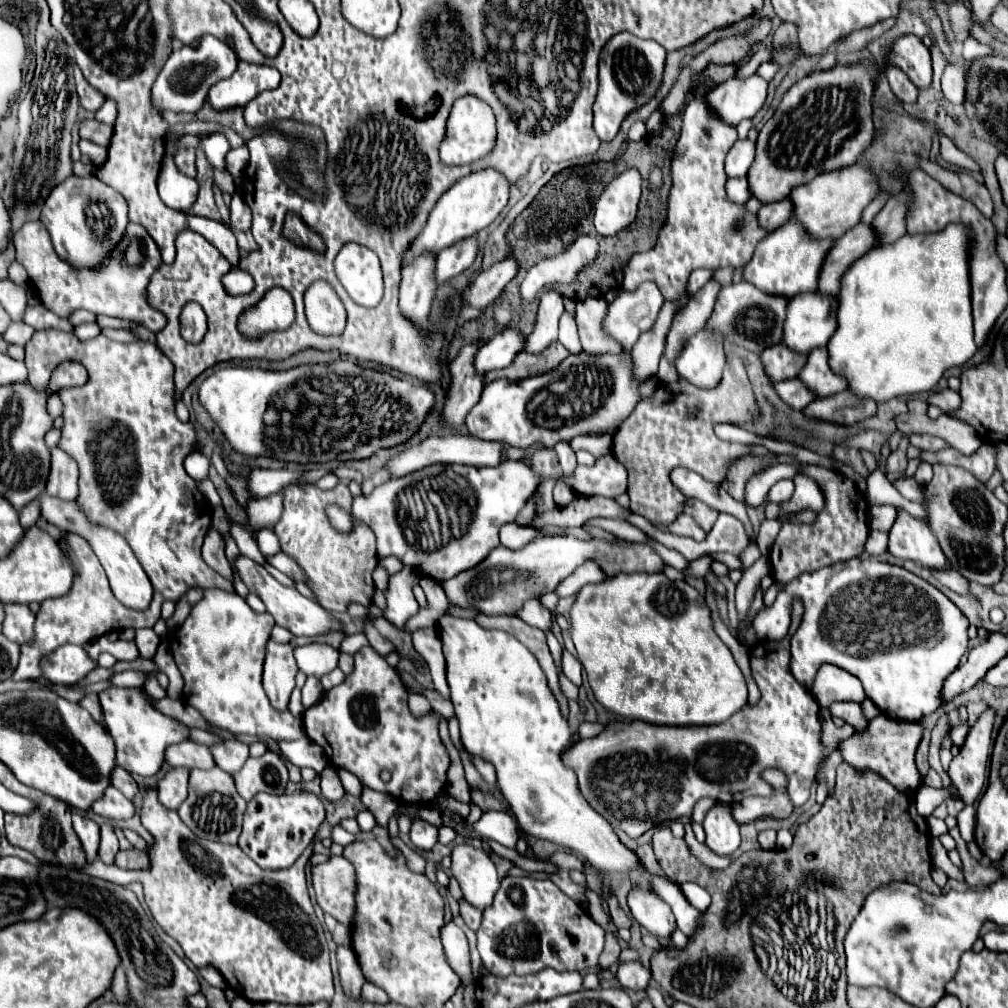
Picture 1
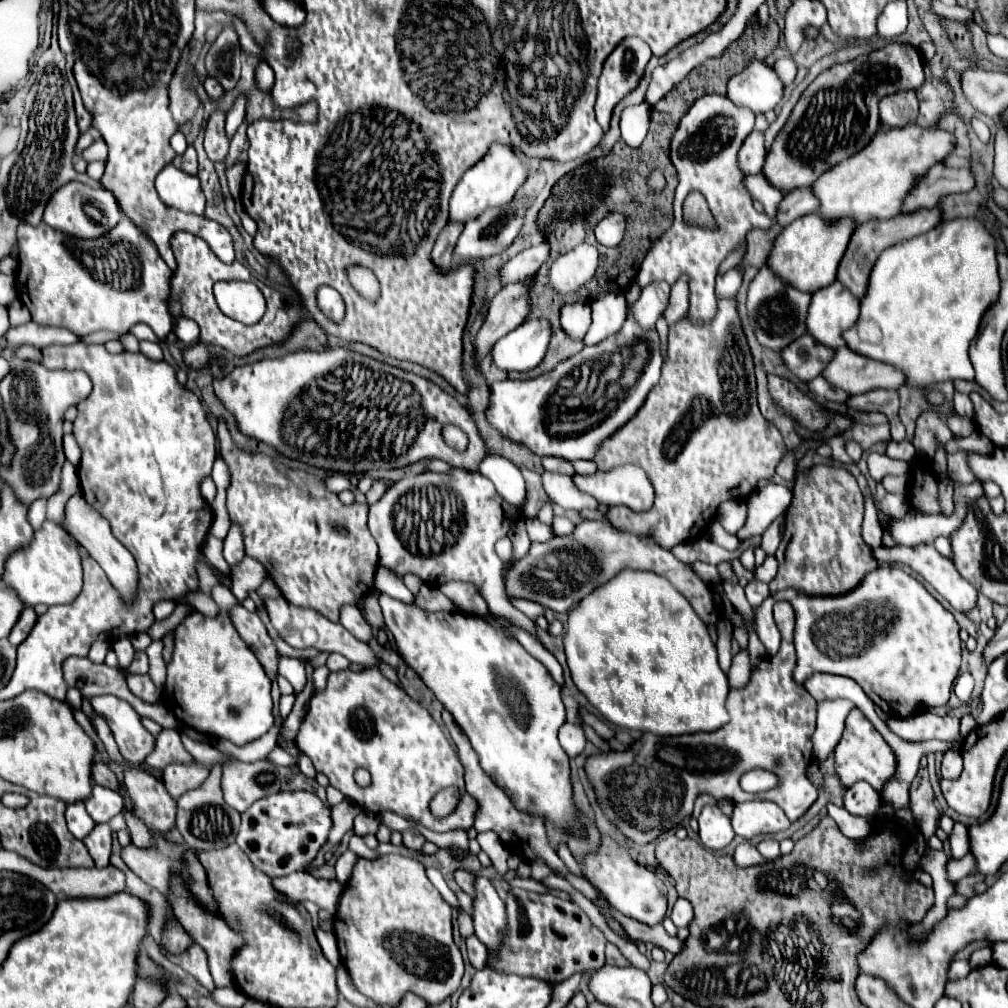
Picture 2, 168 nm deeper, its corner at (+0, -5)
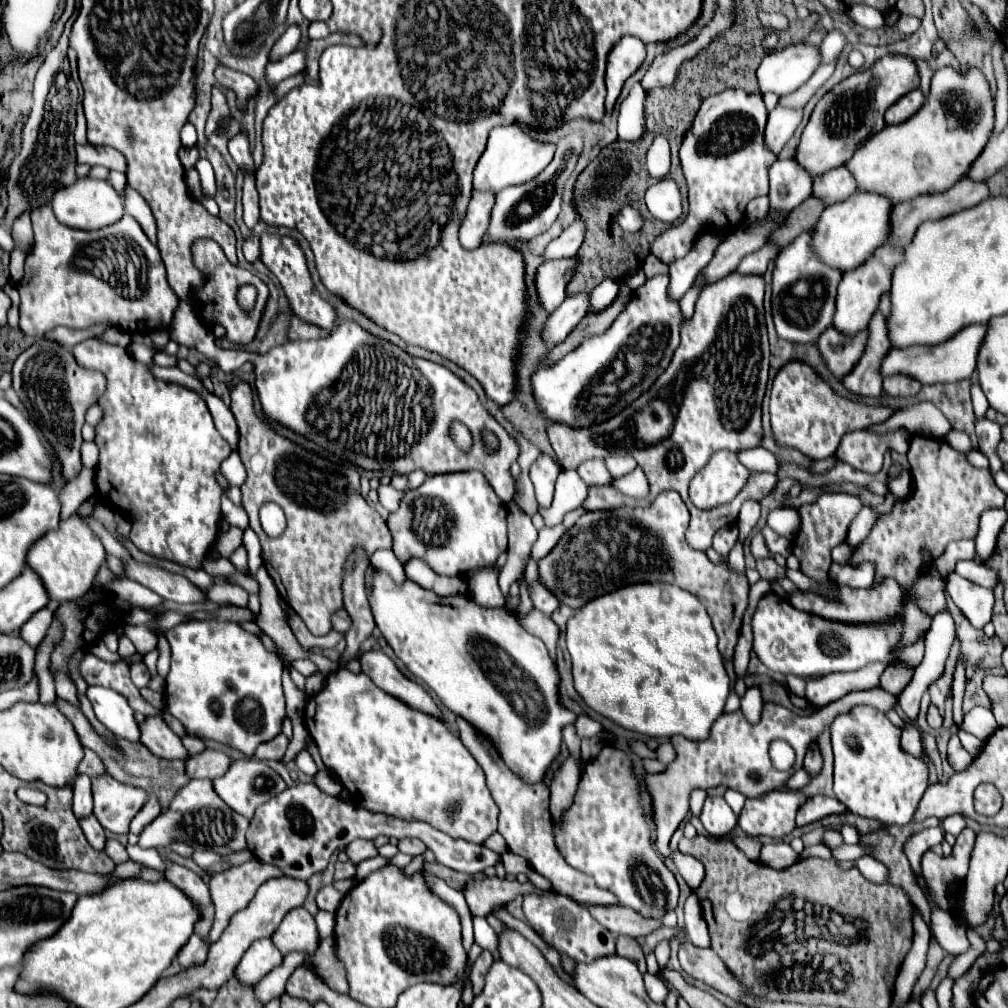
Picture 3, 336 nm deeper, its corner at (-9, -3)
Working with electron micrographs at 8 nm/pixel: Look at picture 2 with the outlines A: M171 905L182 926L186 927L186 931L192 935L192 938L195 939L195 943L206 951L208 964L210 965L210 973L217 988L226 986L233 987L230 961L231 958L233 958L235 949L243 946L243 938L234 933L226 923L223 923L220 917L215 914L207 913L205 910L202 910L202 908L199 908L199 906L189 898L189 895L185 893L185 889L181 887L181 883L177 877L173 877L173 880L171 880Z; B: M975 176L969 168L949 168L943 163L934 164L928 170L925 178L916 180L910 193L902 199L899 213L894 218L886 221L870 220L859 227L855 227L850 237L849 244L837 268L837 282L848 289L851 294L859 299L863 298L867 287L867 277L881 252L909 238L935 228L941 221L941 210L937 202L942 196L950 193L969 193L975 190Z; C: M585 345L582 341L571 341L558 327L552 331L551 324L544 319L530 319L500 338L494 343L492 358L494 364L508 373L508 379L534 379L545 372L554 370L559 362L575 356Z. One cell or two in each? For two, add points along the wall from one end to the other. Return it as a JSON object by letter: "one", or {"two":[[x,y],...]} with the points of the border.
{"A":"one","B":{"two":[[936,207],[917,209],[911,213],[899,213]]},"C":{"two":[[554,332],[546,346],[543,358],[536,365],[525,371],[509,370],[507,372]]}}

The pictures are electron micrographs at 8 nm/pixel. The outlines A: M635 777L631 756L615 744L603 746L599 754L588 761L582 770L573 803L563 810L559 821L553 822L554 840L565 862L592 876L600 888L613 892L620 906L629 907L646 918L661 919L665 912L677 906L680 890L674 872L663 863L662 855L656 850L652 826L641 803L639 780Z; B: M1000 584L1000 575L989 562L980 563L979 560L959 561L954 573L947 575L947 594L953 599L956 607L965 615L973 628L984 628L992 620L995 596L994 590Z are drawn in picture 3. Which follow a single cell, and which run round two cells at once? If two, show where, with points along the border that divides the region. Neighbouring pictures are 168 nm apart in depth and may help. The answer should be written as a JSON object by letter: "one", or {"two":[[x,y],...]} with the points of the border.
{"A":"one","B":{"two":[[954,573],[974,583],[993,591]]}}

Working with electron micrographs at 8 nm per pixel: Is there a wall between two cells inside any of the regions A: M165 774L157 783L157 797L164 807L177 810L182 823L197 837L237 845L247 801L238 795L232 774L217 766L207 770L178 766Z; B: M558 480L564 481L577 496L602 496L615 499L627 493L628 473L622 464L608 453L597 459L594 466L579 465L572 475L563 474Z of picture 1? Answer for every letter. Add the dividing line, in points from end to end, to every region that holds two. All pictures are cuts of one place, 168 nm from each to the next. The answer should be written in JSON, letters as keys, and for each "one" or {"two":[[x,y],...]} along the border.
{"A":{"two":[[191,770],[188,776],[187,795],[179,805],[178,810]]},"B":"one"}

